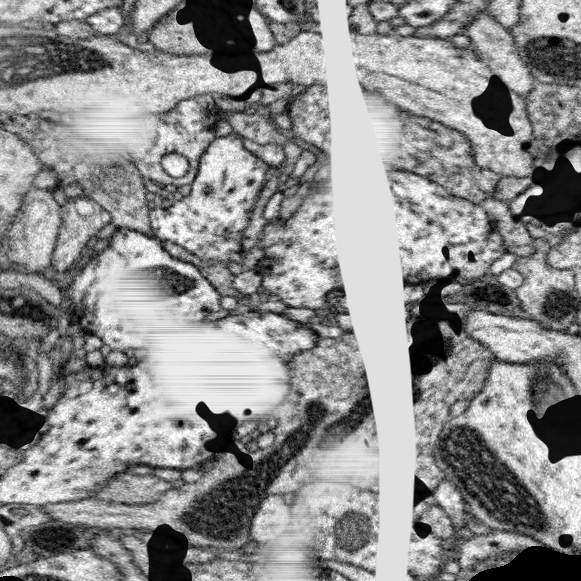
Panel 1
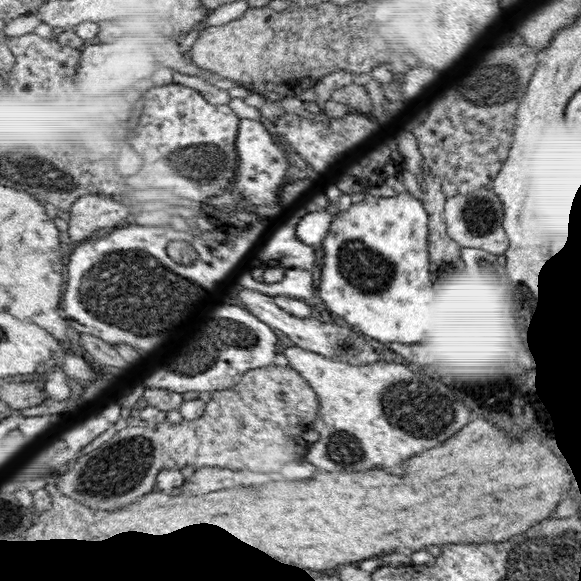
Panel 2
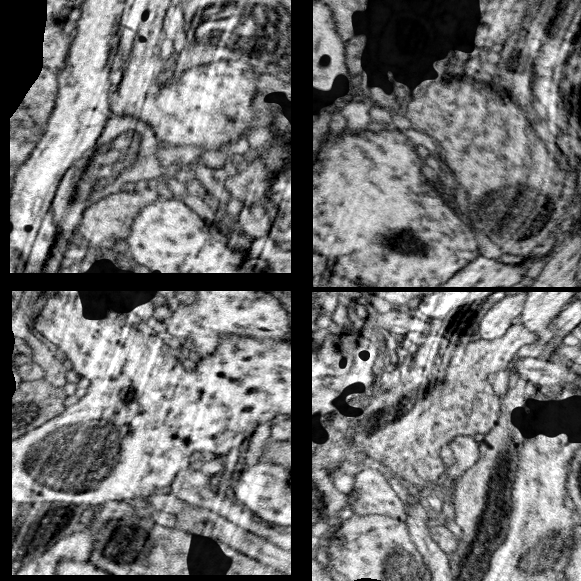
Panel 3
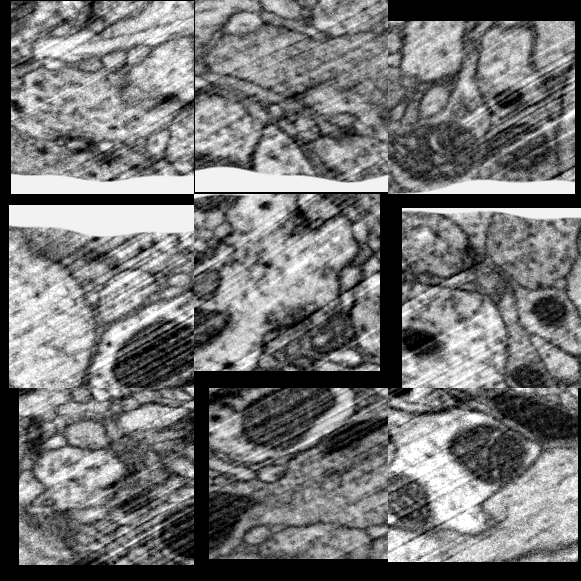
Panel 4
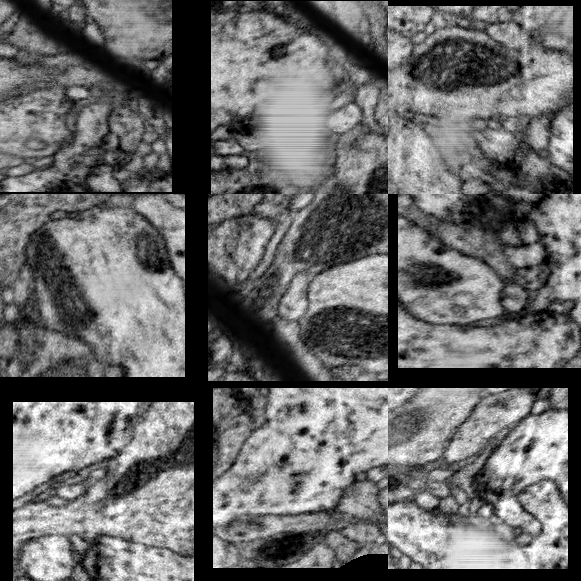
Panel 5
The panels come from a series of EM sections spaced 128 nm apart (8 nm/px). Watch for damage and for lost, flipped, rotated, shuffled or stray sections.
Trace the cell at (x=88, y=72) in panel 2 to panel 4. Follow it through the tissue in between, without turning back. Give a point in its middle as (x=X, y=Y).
(x=170, y=71)

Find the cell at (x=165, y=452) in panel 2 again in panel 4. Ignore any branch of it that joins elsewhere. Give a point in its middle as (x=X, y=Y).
(x=347, y=481)

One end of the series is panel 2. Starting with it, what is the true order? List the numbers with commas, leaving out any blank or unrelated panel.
2, 4, 1, 5, 3

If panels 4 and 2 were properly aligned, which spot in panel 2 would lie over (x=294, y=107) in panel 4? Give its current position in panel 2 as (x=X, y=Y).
(x=271, y=89)

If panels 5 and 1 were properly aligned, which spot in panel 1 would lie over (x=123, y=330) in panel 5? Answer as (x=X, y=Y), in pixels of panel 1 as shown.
(x=568, y=511)

